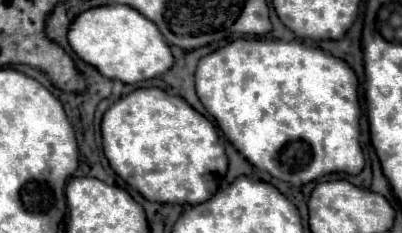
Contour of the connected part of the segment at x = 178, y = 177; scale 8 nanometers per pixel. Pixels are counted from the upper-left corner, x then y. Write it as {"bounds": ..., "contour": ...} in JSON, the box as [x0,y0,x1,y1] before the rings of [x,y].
{"bounds":[102,88,228,204],"contour":[[[138,88],[114,102],[102,118],[102,148],[112,170],[146,200],[202,204],[218,190],[228,160],[214,124],[162,88]]]}

